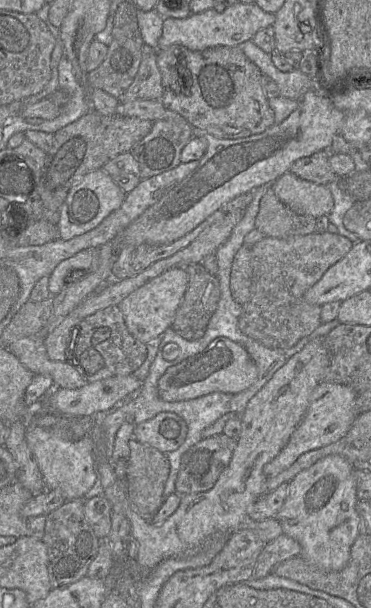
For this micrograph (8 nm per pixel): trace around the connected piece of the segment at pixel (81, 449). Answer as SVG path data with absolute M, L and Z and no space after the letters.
M28 427L25 438L42 474L46 490L59 492L67 501L83 499L97 482L94 444L90 436L78 441L68 441L41 427Z

